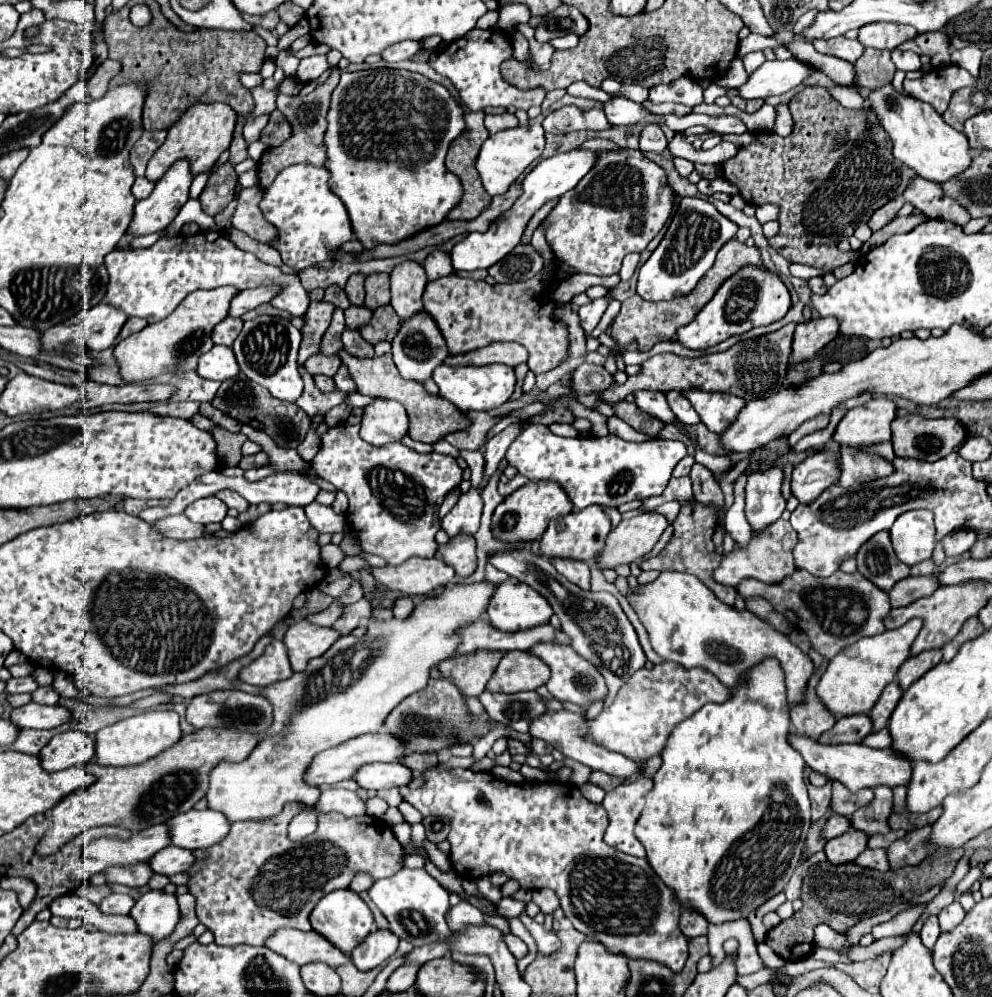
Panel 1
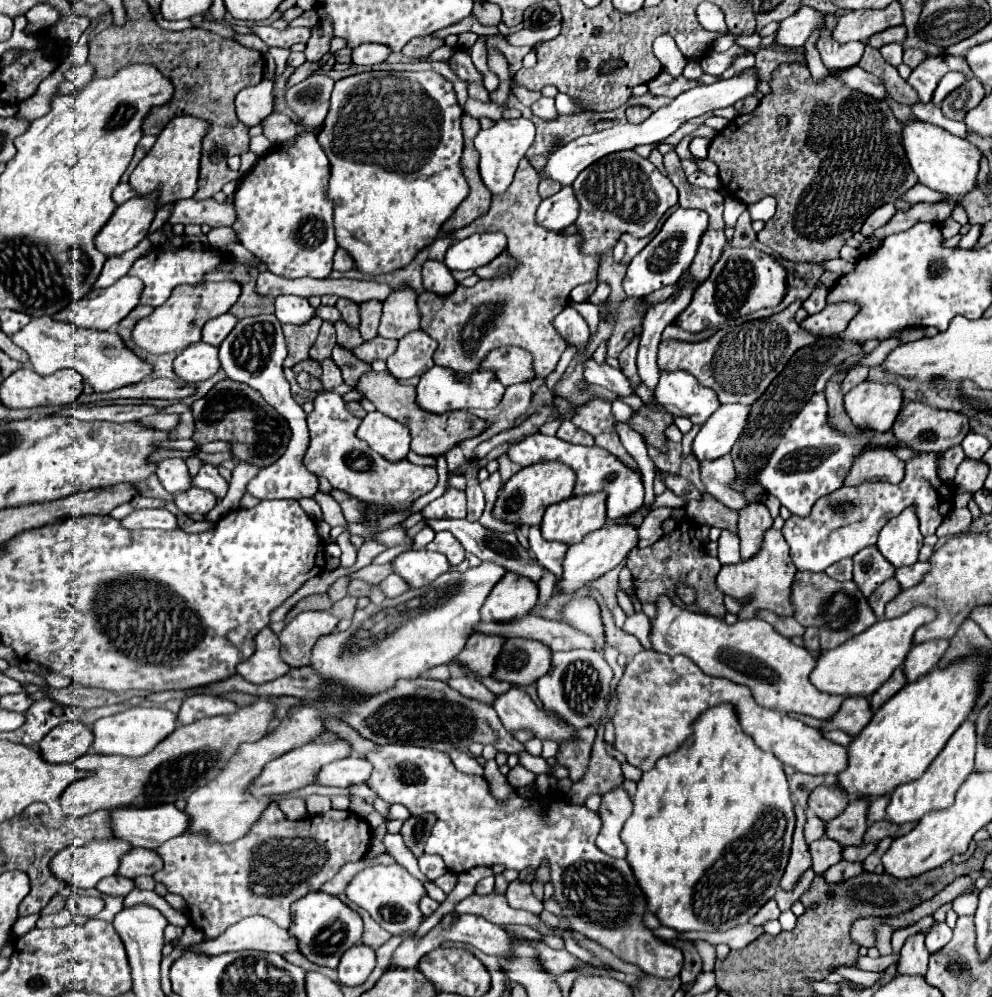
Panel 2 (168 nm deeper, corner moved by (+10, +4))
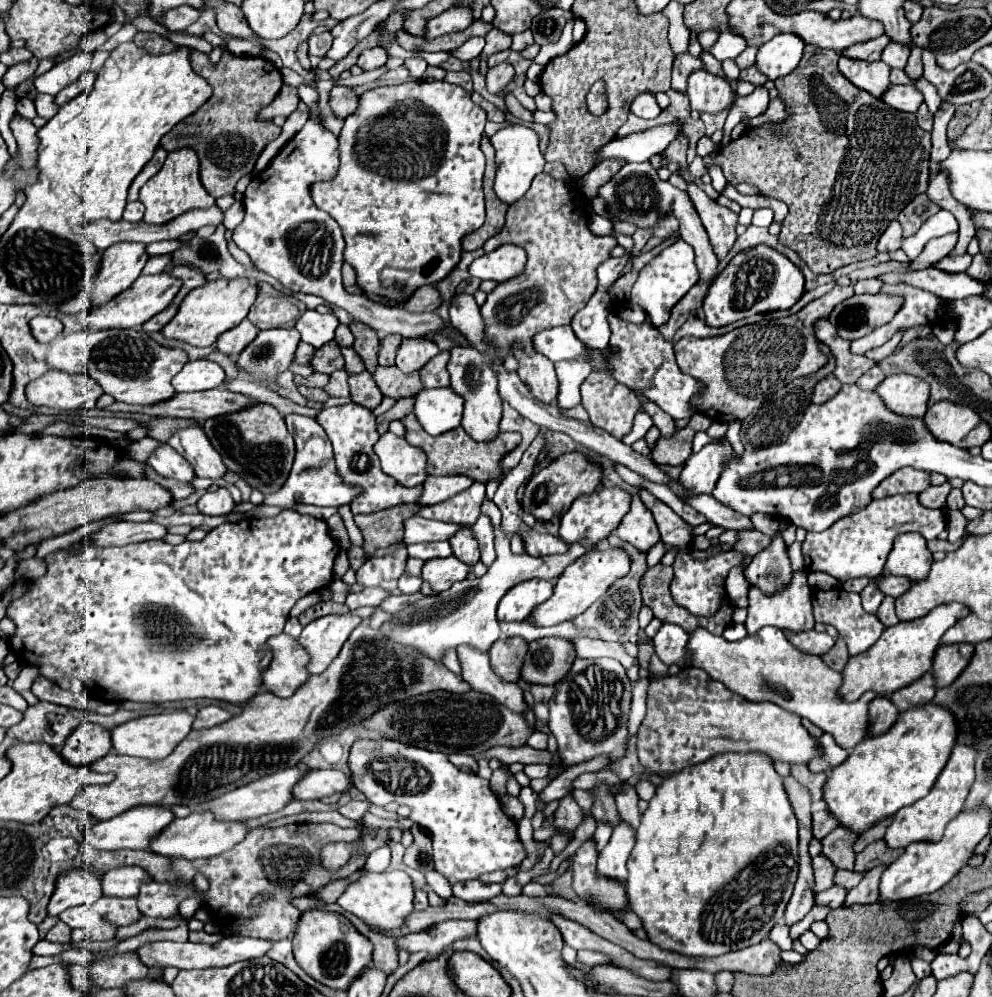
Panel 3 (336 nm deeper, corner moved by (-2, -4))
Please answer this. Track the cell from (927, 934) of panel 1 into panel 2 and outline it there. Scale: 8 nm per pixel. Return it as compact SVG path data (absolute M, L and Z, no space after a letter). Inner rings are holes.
M916 932L908 936L902 952L900 952L900 964L898 964L898 974L926 974L928 970L928 958L930 952L926 950L924 944L924 934Z

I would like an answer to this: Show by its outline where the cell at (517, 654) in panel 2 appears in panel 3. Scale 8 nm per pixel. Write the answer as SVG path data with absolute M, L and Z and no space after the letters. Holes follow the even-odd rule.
M550 636L530 642L530 650L524 658L522 680L530 684L556 684L568 674L568 668L576 660L572 640Z

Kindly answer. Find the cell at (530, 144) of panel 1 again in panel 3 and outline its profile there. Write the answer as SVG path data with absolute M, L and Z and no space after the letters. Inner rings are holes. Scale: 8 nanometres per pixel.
M504 126L500 128L492 138L490 138L494 150L496 150L496 164L498 164L498 172L496 172L496 182L494 182L494 192L496 196L506 202L512 204L516 200L520 200L528 188L530 182L534 180L536 174L540 174L544 170L544 156L538 148L538 134L526 126Z

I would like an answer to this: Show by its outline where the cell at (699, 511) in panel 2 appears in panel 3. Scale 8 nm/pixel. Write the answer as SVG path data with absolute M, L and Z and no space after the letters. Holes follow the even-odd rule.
M742 530L738 532L740 534L740 540L736 544L736 550L738 552L744 552L744 554L750 554L750 556L756 556L758 552L762 552L764 548L768 548L768 544L772 542L770 536L758 532L758 530Z

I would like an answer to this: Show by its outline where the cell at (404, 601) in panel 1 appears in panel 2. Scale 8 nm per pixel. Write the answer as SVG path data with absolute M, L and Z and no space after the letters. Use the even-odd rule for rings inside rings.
M390 574L386 580L382 580L382 582L378 584L378 588L386 594L386 598L400 596L400 594L404 594L404 592L408 590L406 582L404 582L400 576L396 576L396 574Z

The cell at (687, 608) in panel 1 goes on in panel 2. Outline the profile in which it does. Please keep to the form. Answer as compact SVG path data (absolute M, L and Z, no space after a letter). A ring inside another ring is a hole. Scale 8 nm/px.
M660 596L660 600L656 600L656 616L650 620L650 642L656 652L668 656L682 654L710 676L748 686L754 700L764 708L828 720L832 714L836 714L844 700L842 696L830 696L814 688L808 680L816 666L810 652L802 646L794 646L760 618L738 620L736 624L728 626L716 616L680 608L668 596Z

